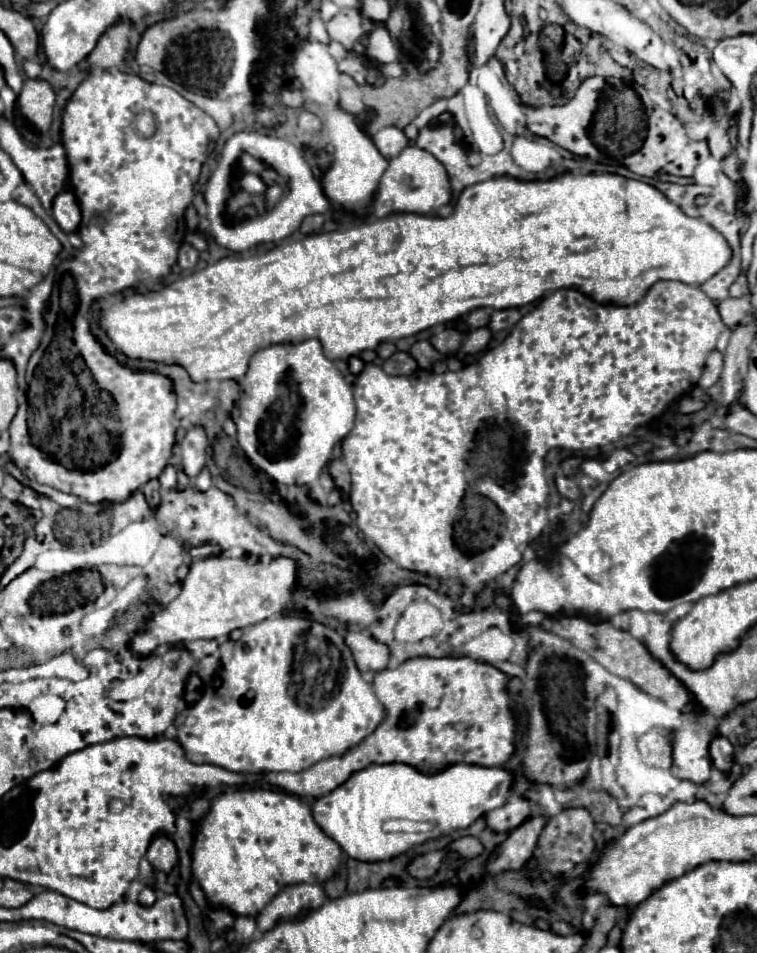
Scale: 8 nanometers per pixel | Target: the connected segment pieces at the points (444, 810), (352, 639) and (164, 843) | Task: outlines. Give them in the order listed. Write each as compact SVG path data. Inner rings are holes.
M370 765L364 767L362 771L354 773L344 785L336 787L330 795L324 795L318 799L312 807L316 823L322 827L322 831L332 837L352 859L356 861L366 861L366 863L378 863L378 861L390 861L396 859L398 855L406 853L408 849L422 845L430 839L440 839L448 837L450 833L458 829L470 827L480 815L485 815L488 811L502 807L506 797L510 795L512 787L512 773L504 771L500 767L476 767L476 765L450 765L446 771L426 775L416 771L414 767L408 765ZM386 819L414 819L414 821L434 821L436 827L430 833L386 833L382 829L382 823Z
M350 631L346 635L346 645L350 647L360 673L386 669L390 651L386 645L378 643L374 637L368 637L368 635L358 633L358 631Z
M160 835L148 847L146 861L152 865L154 871L158 871L158 873L170 873L172 867L176 865L176 861L178 861L178 849L176 849L176 845L168 837Z

